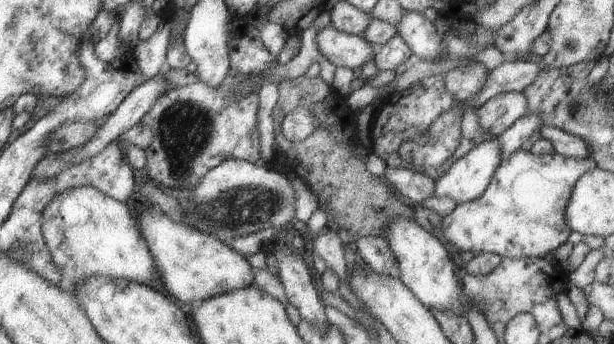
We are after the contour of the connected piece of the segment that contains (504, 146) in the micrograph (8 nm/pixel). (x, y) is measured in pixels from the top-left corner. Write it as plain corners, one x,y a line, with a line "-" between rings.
528,112
517,119
516,122
513,122
498,136
502,160
519,148
521,143
528,139
535,129
540,128
541,123
542,119
538,113

